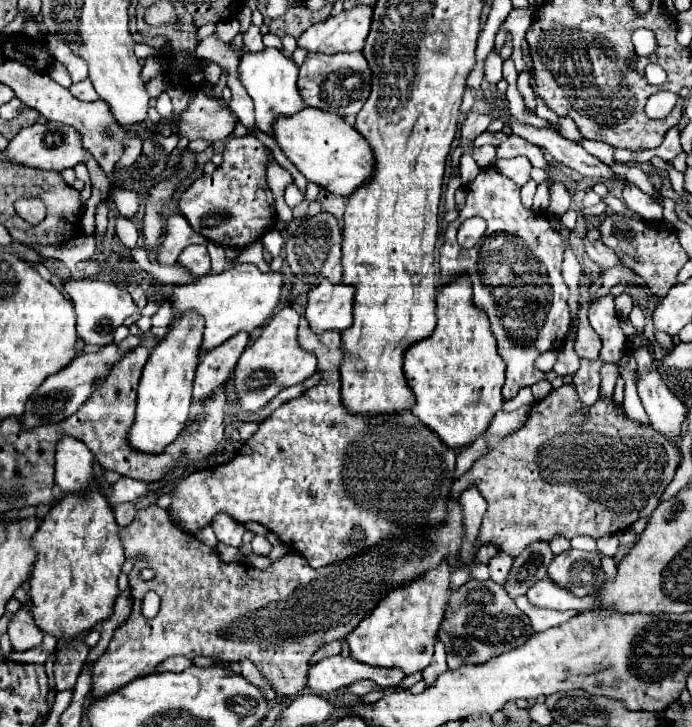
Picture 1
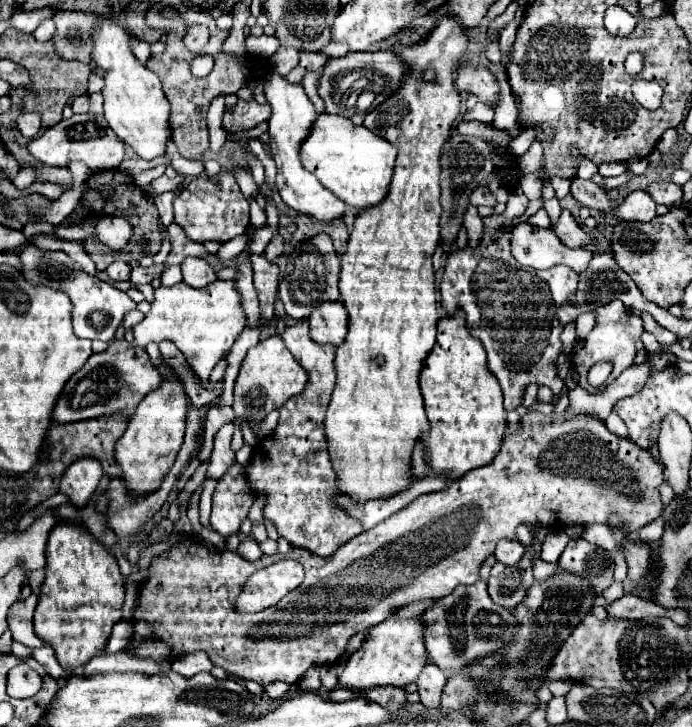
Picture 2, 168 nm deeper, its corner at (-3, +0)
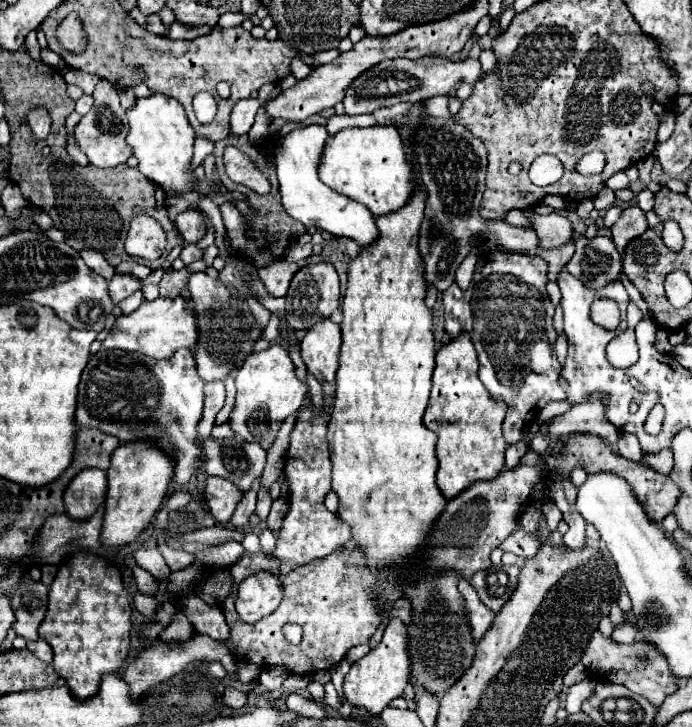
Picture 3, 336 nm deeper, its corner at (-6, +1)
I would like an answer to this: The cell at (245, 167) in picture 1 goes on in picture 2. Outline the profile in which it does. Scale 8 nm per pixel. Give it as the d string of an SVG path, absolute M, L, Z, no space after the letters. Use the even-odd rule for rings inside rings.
M219 172L219 182L215 184L207 176L199 176L191 184L185 186L185 190L173 201L174 223L187 232L187 236L195 242L227 242L235 236L247 234L249 230L249 202L241 194L233 174Z

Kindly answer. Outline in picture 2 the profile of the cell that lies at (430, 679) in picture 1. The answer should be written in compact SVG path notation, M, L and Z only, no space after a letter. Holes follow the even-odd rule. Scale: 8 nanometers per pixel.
M429 662L425 666L421 676L417 678L417 688L419 688L419 696L421 696L423 706L429 706L429 708L439 706L445 680L447 680L445 674L433 662Z

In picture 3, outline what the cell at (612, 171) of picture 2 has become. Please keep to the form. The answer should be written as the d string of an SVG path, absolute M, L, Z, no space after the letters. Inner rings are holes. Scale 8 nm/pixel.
M620 171L620 173L612 175L612 177L606 181L606 187L610 187L612 191L618 191L618 189L628 189L628 187L630 187L630 181L628 181L626 173L624 173L624 171Z

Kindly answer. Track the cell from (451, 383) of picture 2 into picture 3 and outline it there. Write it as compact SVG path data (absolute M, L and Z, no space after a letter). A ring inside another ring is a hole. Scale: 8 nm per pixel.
M468 335L444 343L436 355L432 393L422 421L438 435L436 455L440 467L436 483L446 499L454 499L476 481L494 479L504 469L504 415L504 403L492 399L478 379L478 355Z

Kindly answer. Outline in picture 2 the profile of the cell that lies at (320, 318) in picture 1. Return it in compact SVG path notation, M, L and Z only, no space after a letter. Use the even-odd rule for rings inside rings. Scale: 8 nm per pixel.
M341 302L319 304L319 308L313 310L309 316L309 324L313 340L339 346L347 336L349 314L345 312L345 306L341 306Z

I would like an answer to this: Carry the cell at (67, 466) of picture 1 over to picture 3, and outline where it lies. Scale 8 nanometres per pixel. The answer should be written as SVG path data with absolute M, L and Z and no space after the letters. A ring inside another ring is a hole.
M84 469L80 471L72 483L64 491L64 505L66 515L76 521L86 521L98 507L104 503L106 497L106 471L100 469Z

